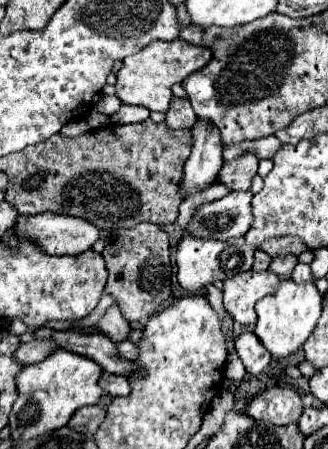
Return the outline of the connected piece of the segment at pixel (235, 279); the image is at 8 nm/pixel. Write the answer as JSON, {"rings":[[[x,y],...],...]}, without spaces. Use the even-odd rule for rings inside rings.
{"rings":[[[251,269],[251,271],[235,273],[227,277],[223,285],[225,285],[223,303],[227,313],[241,325],[255,325],[257,321],[255,303],[277,289],[279,277],[273,271]]]}

